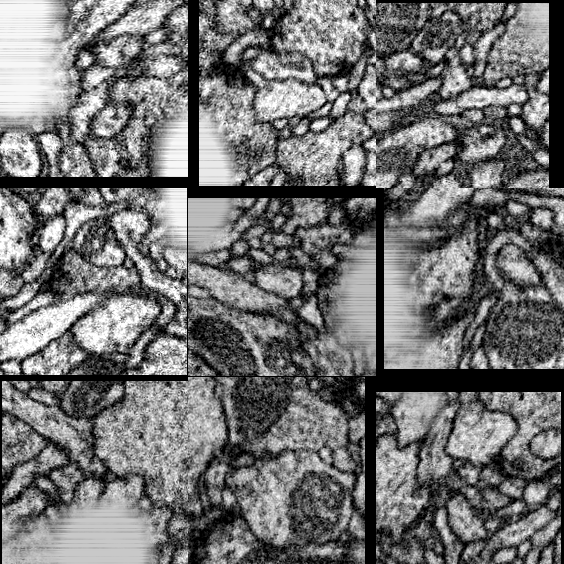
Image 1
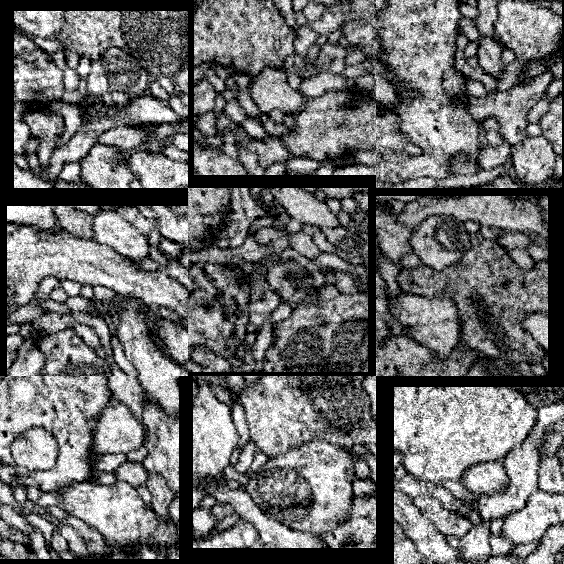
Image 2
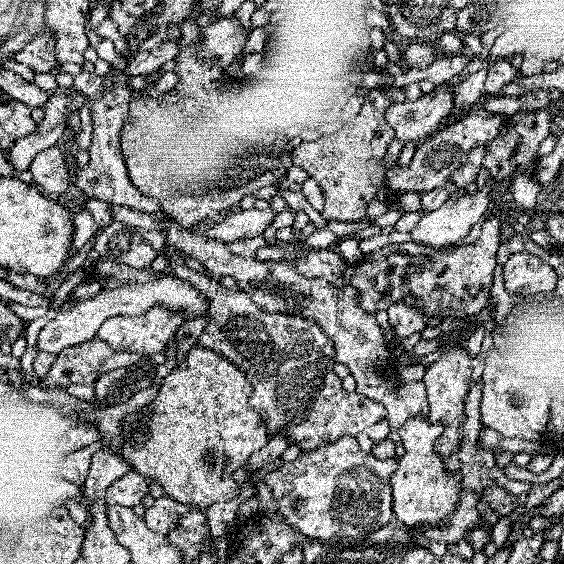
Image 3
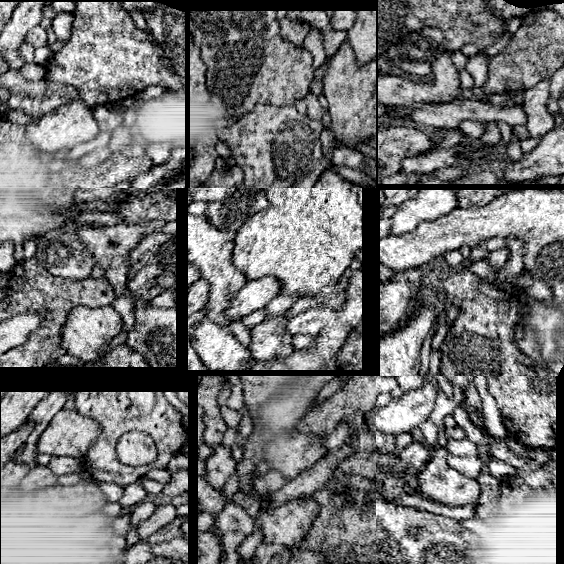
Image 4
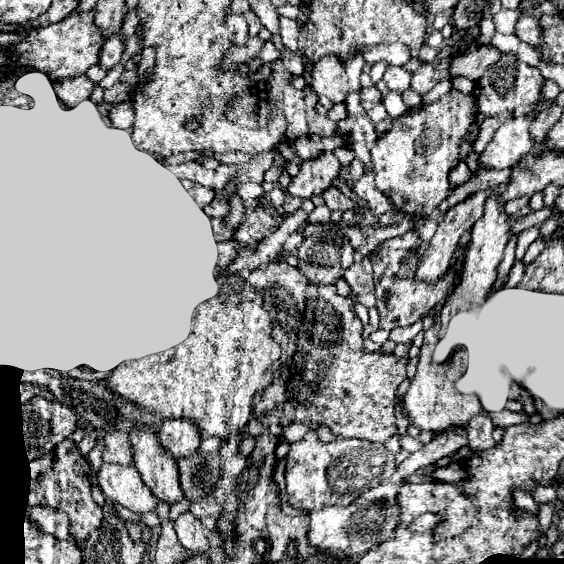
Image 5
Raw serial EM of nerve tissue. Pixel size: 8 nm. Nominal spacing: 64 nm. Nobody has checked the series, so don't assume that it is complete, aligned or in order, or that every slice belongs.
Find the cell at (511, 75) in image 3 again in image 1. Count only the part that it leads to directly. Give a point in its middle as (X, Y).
(456, 81)

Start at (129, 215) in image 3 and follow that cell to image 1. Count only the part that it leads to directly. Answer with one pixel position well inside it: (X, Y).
(265, 368)

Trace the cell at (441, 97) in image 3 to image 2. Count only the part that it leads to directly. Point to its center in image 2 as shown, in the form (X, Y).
(206, 123)

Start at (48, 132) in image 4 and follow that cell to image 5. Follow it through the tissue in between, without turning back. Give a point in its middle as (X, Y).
(330, 79)

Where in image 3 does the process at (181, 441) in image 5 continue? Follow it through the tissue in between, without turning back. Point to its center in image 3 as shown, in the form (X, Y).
(132, 489)

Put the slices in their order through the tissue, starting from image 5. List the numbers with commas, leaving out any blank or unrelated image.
5, 2, 4, 1, 3

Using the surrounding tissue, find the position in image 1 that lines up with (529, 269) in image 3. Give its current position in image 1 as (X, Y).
(518, 261)

